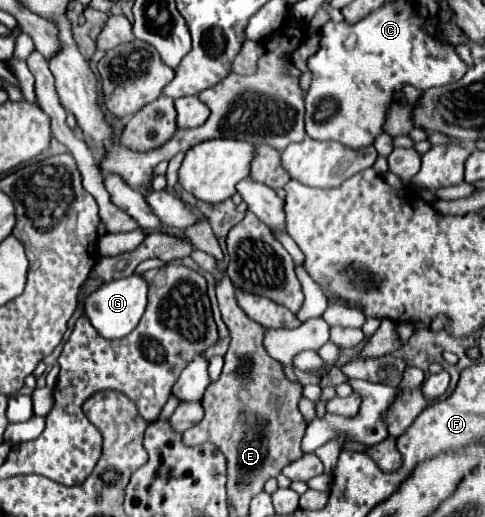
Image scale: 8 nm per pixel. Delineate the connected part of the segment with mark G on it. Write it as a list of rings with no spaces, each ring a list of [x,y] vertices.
[[[132,274],[122,280],[104,282],[102,286],[98,286],[94,292],[90,292],[84,298],[84,316],[88,318],[88,322],[94,326],[94,330],[100,336],[122,338],[130,334],[136,328],[138,320],[142,318],[146,308],[146,292],[148,292],[148,286],[138,274]]]

